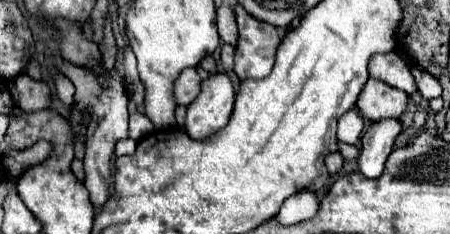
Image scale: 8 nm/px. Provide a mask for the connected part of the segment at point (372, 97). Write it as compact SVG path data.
M369 78L365 88L359 94L357 108L363 118L377 122L383 118L399 120L407 112L409 96L397 88L387 86L385 82Z

